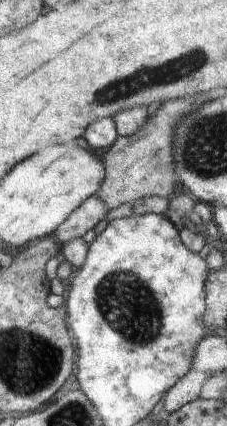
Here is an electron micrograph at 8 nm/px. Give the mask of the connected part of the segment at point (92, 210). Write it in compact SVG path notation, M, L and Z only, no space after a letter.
M93 196L67 219L56 231L55 236L63 245L72 242L73 239L85 237L91 229L95 229L99 223L104 222L103 219L106 219L109 211L111 209L103 199Z

